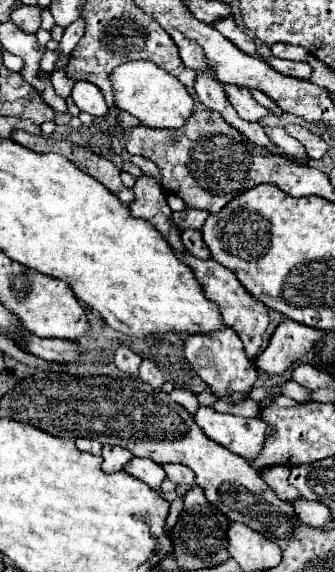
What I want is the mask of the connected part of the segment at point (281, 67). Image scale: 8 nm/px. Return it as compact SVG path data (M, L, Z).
M269 58L267 60L277 72L285 74L285 76L293 76L293 78L303 78L309 80L313 74L313 68L307 62L287 62L287 60L279 60L279 58Z

